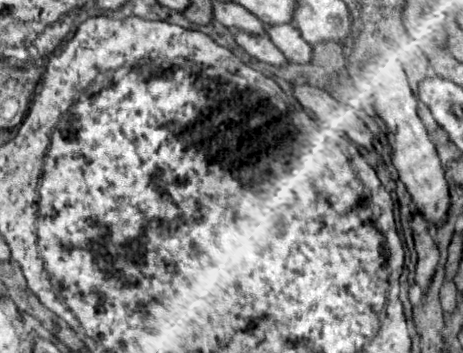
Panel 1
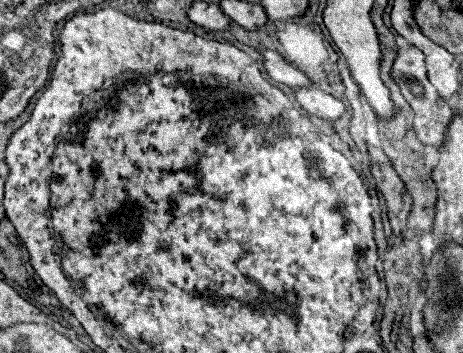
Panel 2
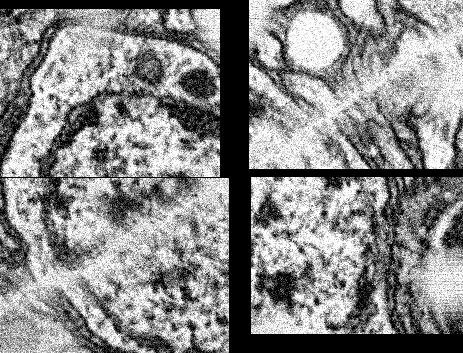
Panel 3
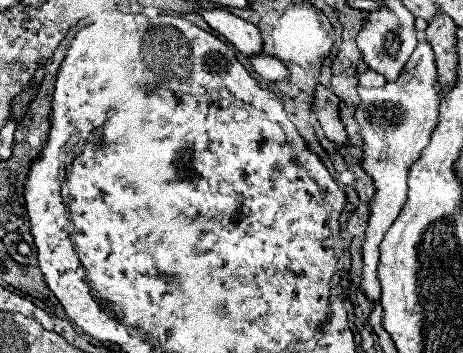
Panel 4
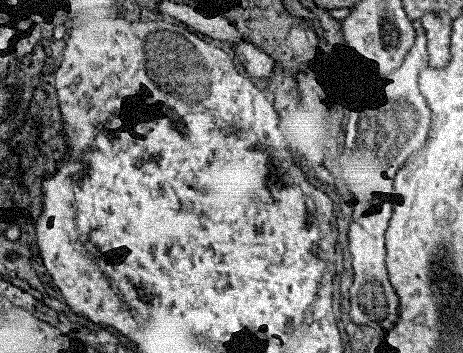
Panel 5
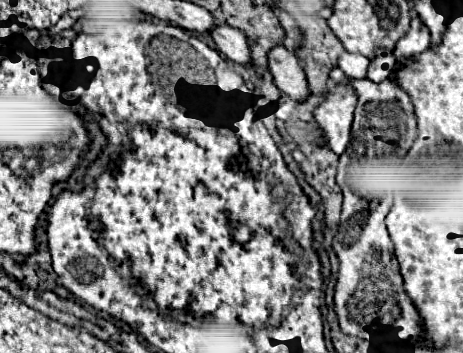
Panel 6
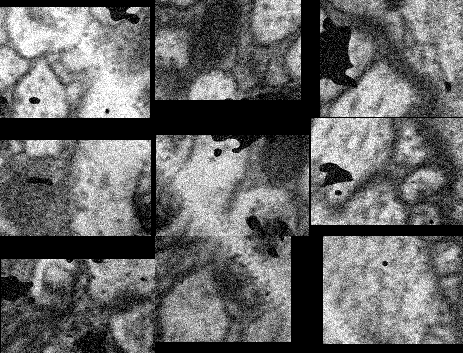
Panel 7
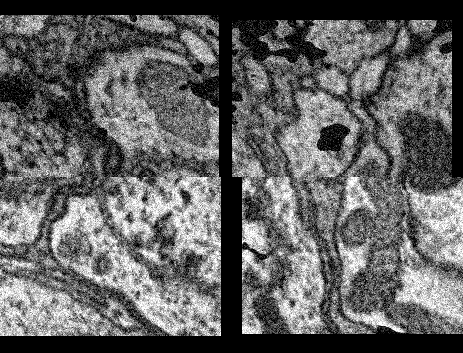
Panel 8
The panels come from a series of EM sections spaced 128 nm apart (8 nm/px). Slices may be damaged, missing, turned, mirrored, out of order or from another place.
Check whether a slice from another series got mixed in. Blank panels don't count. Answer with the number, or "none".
7

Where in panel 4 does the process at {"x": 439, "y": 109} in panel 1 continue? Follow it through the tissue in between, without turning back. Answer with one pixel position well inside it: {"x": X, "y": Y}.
{"x": 388, "y": 38}

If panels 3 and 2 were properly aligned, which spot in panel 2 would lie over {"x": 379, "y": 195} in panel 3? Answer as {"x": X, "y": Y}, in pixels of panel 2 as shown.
{"x": 354, "y": 218}

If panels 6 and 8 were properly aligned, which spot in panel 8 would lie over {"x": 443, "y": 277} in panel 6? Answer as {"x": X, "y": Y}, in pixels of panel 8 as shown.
{"x": 453, "y": 257}

